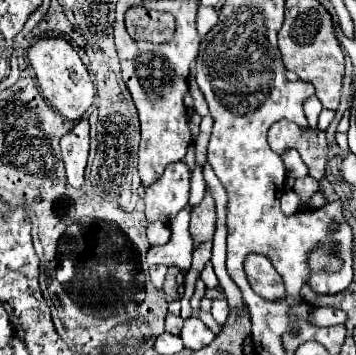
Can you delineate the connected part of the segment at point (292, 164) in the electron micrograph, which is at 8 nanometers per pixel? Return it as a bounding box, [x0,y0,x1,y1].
[281,149,309,179]

